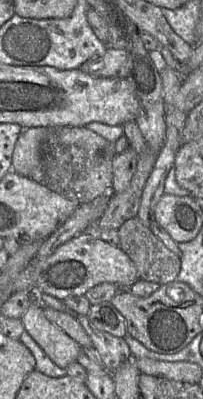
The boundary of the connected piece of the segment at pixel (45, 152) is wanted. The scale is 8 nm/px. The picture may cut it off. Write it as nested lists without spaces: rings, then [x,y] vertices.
[[[82,127],[49,129],[42,143],[41,180],[36,181],[78,204],[88,203],[111,192],[114,144]]]

